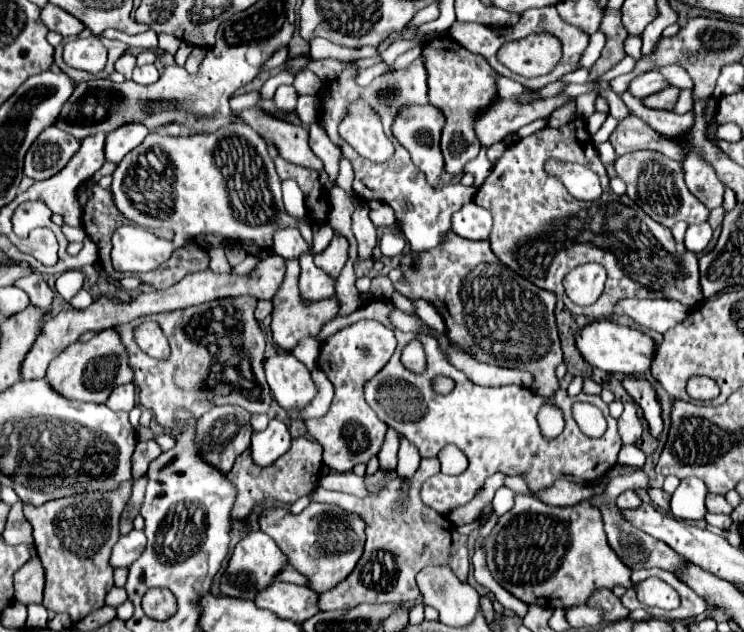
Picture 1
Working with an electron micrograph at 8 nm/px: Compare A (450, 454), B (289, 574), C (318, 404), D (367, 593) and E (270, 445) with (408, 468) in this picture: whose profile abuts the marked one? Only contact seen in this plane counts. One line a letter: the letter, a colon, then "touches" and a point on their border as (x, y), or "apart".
A: apart
B: apart
C: apart
D: touches (413, 474)
E: apart

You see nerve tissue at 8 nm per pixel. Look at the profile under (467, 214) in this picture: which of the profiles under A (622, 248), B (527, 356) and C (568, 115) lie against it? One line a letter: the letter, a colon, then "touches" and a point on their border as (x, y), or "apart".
A: touches (489, 213)
B: touches (467, 238)
C: apart

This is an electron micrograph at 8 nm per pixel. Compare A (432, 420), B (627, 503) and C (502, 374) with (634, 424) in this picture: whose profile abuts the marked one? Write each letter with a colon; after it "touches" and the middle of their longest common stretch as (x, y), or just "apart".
A: touches (619, 432)
B: apart
C: apart

